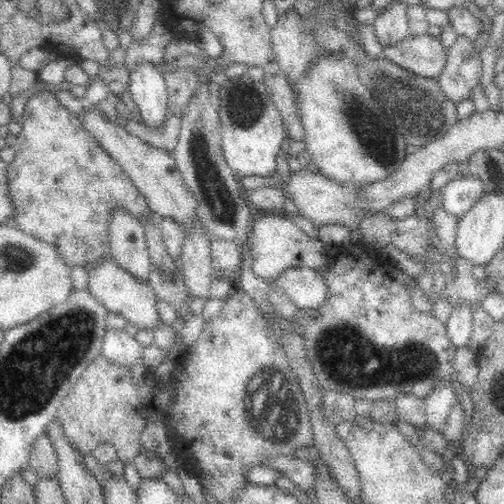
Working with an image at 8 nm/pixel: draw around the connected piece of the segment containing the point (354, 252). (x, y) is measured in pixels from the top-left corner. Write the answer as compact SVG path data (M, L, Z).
M362 241L356 242L354 246L346 246L346 250L342 250L342 254L346 254L346 258L350 258L350 262L341 262L335 258L339 253L337 247L329 248L329 257L321 262L321 265L317 271L322 275L322 278L326 283L326 298L324 302L318 306L317 311L313 310L308 313L308 319L303 332L300 332L302 337L308 362L320 383L320 387L324 390L336 390L342 393L348 394L354 397L355 400L365 399L370 402L376 400L386 400L394 402L398 396L402 394L412 394L422 400L426 399L426 396L434 390L436 384L452 384L452 375L454 373L453 365L455 362L456 347L452 346L452 341L448 337L448 331L446 331L446 324L442 323L440 319L434 317L434 315L419 311L412 305L410 301L410 293L408 293L408 284L410 281L416 281L416 277L405 273L404 271L396 268L394 262L390 260L387 254L384 252L384 247L377 248L377 242L363 243Z

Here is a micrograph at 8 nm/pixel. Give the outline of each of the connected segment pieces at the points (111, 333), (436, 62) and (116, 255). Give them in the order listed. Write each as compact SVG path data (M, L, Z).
M106 329L101 354L114 365L132 368L136 363L142 362L142 346L125 329Z
M440 35L408 36L398 46L383 46L382 56L418 77L438 77L448 58Z
M122 207L111 210L109 254L124 270L140 280L150 274L150 257L142 223Z

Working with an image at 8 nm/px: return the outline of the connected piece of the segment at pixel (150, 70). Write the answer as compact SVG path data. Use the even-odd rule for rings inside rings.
M140 61L129 72L129 87L128 91L132 95L134 102L136 102L137 113L136 118L141 118L143 124L150 126L150 128L158 128L164 126L163 122L166 120L167 114L167 90L163 74L160 69L152 62Z

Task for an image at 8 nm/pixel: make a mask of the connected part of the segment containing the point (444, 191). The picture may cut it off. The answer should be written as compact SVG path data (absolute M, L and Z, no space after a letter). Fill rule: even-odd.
M455 175L441 189L442 207L448 214L462 218L484 194L486 192L477 176Z

